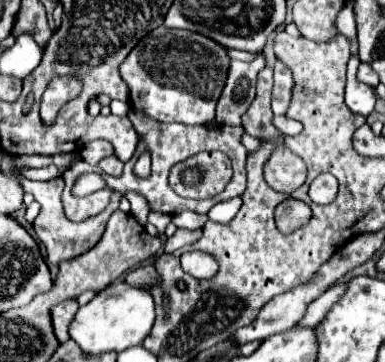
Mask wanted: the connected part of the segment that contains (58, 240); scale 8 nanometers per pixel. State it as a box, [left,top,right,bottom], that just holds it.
[21,177,123,265]

